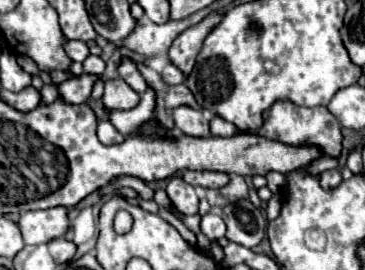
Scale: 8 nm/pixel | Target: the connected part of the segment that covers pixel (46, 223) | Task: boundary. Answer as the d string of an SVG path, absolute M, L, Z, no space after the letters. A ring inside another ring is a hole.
M64 206L48 208L48 210L32 210L24 212L18 222L22 230L22 238L26 244L44 244L54 238L60 238L70 228L70 220Z

